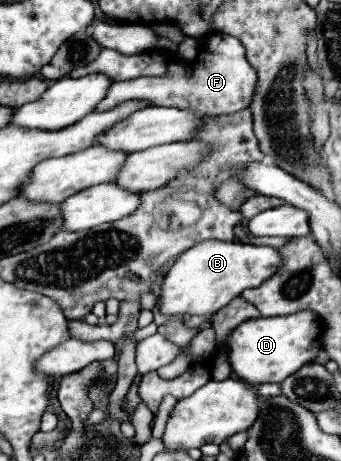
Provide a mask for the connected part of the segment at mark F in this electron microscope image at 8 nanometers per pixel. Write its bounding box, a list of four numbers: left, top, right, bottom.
[94,31,258,115]

